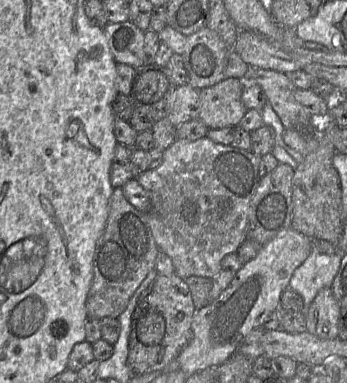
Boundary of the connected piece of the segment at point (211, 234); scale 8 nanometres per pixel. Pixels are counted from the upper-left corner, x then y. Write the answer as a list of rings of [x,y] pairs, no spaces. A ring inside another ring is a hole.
[[[207,136],[195,141],[176,139],[163,151],[159,167],[136,176],[139,184],[148,192],[151,210],[147,212],[147,224],[160,252],[167,254],[180,278],[197,276],[214,279],[221,271],[221,261],[230,253],[236,253],[247,239],[248,214],[251,200],[258,187],[259,156],[250,150],[213,142]]]

